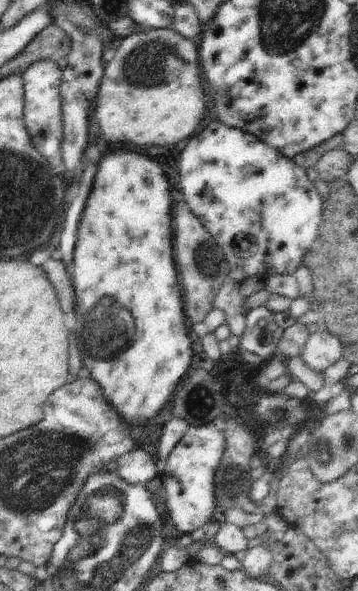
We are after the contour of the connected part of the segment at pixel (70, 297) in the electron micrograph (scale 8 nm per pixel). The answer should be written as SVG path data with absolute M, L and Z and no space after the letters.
M48 259L48 261L44 261L42 269L46 271L46 277L50 279L50 283L56 287L56 295L58 295L58 303L62 311L64 313L76 311L73 277L68 273L66 267L62 265L62 261Z

